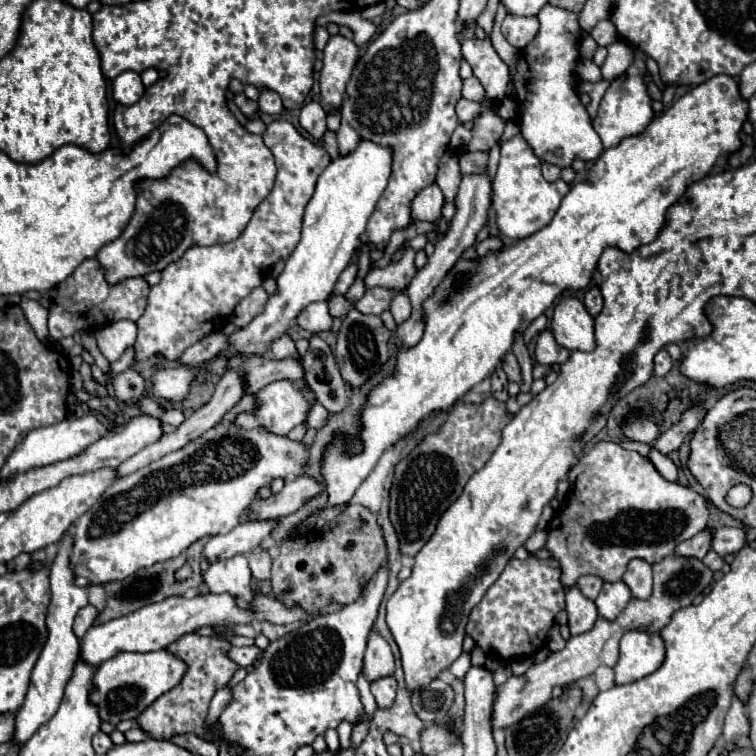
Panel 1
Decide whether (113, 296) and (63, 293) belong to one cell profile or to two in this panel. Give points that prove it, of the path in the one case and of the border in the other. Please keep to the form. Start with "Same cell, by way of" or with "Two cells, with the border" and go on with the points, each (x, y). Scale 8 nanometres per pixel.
Same cell, by way of (103, 306)

